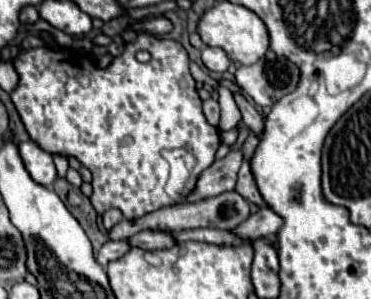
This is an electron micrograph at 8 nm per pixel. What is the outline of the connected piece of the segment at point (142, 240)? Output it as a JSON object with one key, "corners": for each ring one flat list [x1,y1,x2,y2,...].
{"corners":[[141,230,139,234,133,234,131,238,127,238,127,244,141,248,141,250,155,250,155,248,171,248,175,240,163,232]]}

